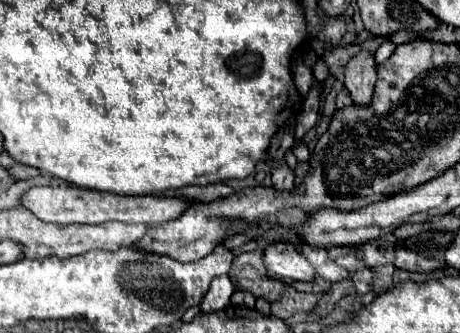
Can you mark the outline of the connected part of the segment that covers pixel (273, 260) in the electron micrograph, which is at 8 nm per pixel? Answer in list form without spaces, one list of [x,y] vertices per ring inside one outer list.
[[[276,243],[264,249],[264,265],[278,279],[296,279],[296,281],[314,281],[314,265],[294,249],[292,243]]]

